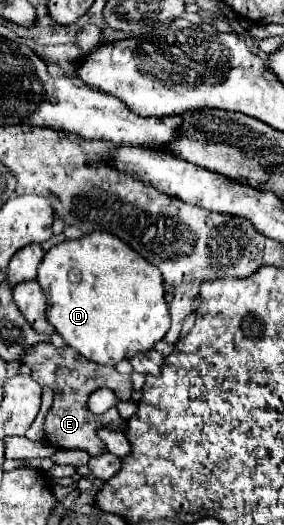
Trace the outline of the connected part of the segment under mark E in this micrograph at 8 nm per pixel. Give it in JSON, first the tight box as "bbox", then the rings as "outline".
{"bbox":[23,342,133,456],"outline":[[[51,342],[35,344],[23,356],[23,364],[31,368],[31,378],[37,384],[51,386],[55,392],[53,406],[45,418],[45,440],[51,446],[63,448],[63,450],[85,450],[89,456],[99,456],[105,452],[105,444],[99,440],[97,430],[99,428],[109,428],[109,430],[119,430],[119,432],[125,430],[125,420],[121,420],[117,408],[111,408],[105,414],[95,416],[87,410],[87,398],[93,390],[107,386],[115,392],[117,398],[129,400],[133,394],[133,384],[129,376],[119,374],[113,366],[101,366],[79,356],[79,352],[75,352],[75,348],[71,346],[57,348]]]}

